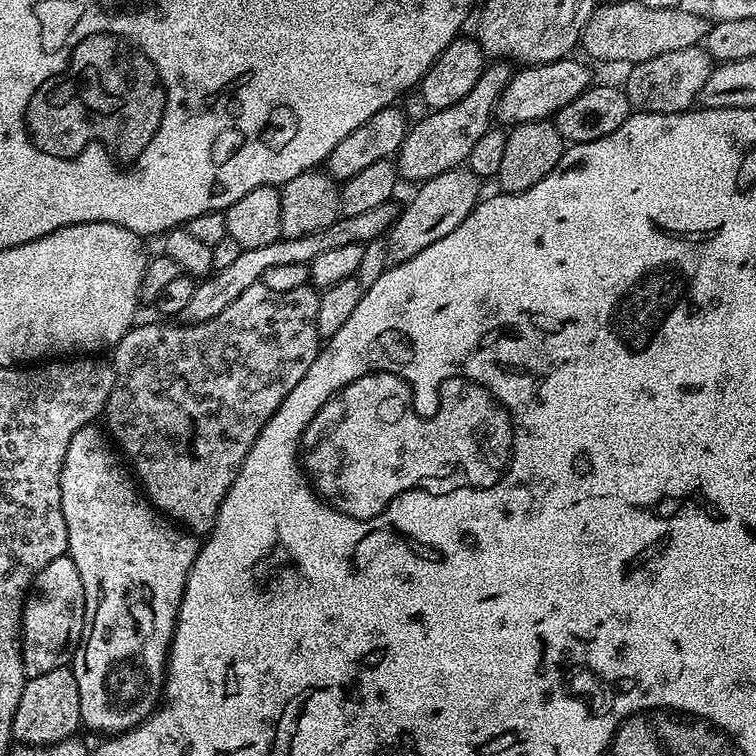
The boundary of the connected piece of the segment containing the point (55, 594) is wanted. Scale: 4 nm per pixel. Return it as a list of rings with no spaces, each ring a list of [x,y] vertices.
[[[71,556],[54,558],[43,568],[24,601],[24,618],[20,625],[20,654],[24,659],[25,677],[46,674],[71,665],[76,648],[84,637],[84,607],[82,574],[74,566]]]

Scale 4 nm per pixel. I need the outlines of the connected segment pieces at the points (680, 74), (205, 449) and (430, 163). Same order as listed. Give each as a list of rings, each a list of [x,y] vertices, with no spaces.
[[[707,47],[670,50],[670,54],[658,54],[658,58],[631,65],[627,69],[628,81],[623,81],[622,87],[636,112],[687,112],[699,101],[702,86],[706,86],[706,78],[710,78],[713,67],[714,61]]]
[[[261,282],[250,286],[250,290],[246,290],[243,294],[238,294],[238,298],[234,298],[234,302],[230,302],[230,306],[226,306],[226,310],[222,310],[222,314],[218,314],[218,318],[210,318],[206,322],[197,324],[183,322],[143,324],[140,322],[129,328],[127,334],[116,343],[110,356],[111,363],[116,369],[116,381],[102,416],[103,419],[108,419],[106,428],[115,447],[123,453],[126,460],[126,455],[128,455],[129,462],[127,460],[127,463],[130,465],[143,495],[147,497],[153,508],[173,521],[179,522],[185,529],[191,530],[193,533],[211,532],[216,524],[216,515],[220,512],[222,502],[226,498],[238,470],[242,470],[242,462],[246,458],[246,454],[250,454],[250,446],[254,446],[254,442],[260,431],[266,426],[266,422],[270,422],[270,418],[278,410],[278,406],[282,406],[282,402],[288,397],[290,390],[294,390],[294,386],[298,386],[298,382],[302,382],[302,378],[306,378],[306,370],[310,370],[310,366],[314,366],[314,358],[318,358],[322,347],[317,323],[320,295],[321,293],[312,286],[275,292]]]
[[[492,62],[474,82],[474,90],[454,106],[432,110],[422,121],[409,127],[399,152],[394,157],[397,173],[408,180],[423,182],[438,174],[446,174],[452,168],[461,167],[467,161],[470,149],[482,134],[486,134],[494,124],[496,104],[502,90],[508,85],[513,69],[504,62]]]

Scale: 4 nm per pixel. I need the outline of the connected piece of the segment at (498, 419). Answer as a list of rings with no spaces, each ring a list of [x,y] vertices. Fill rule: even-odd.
[[[368,368],[368,372],[360,372],[360,376],[352,376],[352,380],[344,380],[340,388],[332,388],[332,392],[320,400],[320,408],[308,416],[308,424],[304,424],[300,436],[296,436],[292,460],[296,460],[296,472],[300,472],[304,488],[312,492],[312,500],[316,500],[320,508],[328,508],[328,512],[336,512],[336,516],[344,516],[344,520],[356,520],[356,524],[372,524],[372,520],[388,516],[388,508],[392,508],[400,496],[412,496],[412,492],[416,492],[416,496],[432,496],[432,500],[440,500],[440,496],[456,496],[456,492],[492,492],[492,488],[500,488],[500,484],[512,476],[512,464],[516,464],[516,440],[520,440],[520,424],[516,424],[516,412],[508,408],[508,400],[496,396],[484,380],[476,380],[476,376],[468,376],[468,372],[448,372],[448,376],[440,376],[440,380],[436,380],[436,408],[432,408],[432,412],[420,412],[420,408],[416,408],[416,384],[412,384],[408,376],[392,372],[392,368]]]

